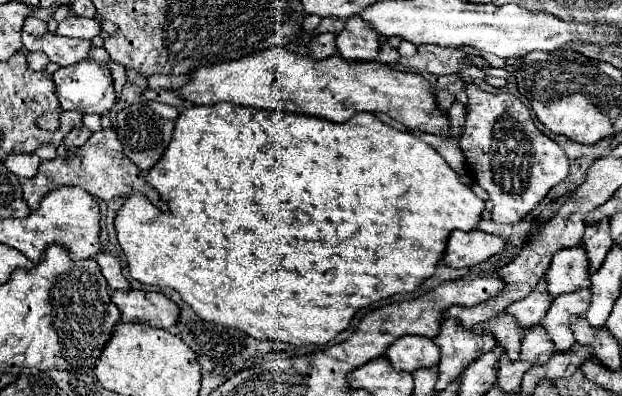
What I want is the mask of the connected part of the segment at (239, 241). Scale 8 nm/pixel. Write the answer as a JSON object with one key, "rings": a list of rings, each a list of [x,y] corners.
{"rings":[[[219,102],[215,106],[191,106],[175,120],[173,140],[163,158],[145,174],[149,184],[163,194],[169,210],[161,212],[143,194],[133,194],[125,200],[115,218],[117,240],[127,256],[131,276],[147,286],[169,286],[181,294],[181,298],[207,322],[231,326],[255,340],[279,340],[293,346],[327,344],[339,332],[349,328],[357,310],[367,308],[393,294],[415,292],[427,278],[433,276],[435,266],[445,254],[447,238],[453,230],[477,230],[485,202],[473,194],[469,186],[459,180],[459,174],[417,134],[395,130],[383,124],[369,112],[355,114],[351,120],[337,124],[323,118],[305,114],[289,114],[277,110],[255,110],[235,106],[231,102]]]}

